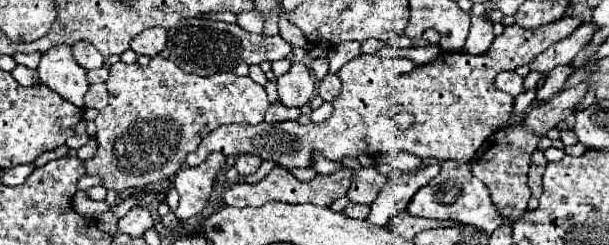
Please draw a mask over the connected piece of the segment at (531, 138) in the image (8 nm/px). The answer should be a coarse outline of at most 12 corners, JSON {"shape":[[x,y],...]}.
{"shape":[[589,84],[531,108],[503,128],[471,158],[511,224],[531,198],[527,170],[537,142],[575,112]]}

